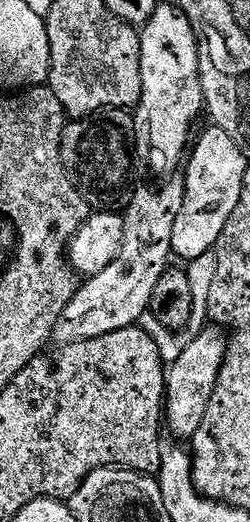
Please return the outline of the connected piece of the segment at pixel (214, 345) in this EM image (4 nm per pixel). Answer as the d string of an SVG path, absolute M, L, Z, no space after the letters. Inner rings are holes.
M207 327L200 335L180 351L180 359L172 363L166 370L166 399L164 402L164 425L174 437L193 439L200 423L204 419L204 411L208 407L208 399L212 399L212 391L216 391L216 379L220 375L220 367L226 358L228 337L221 328Z

